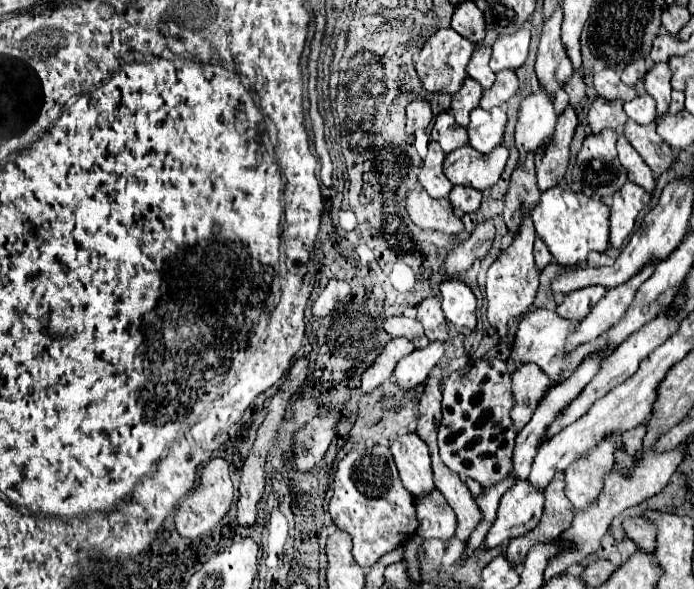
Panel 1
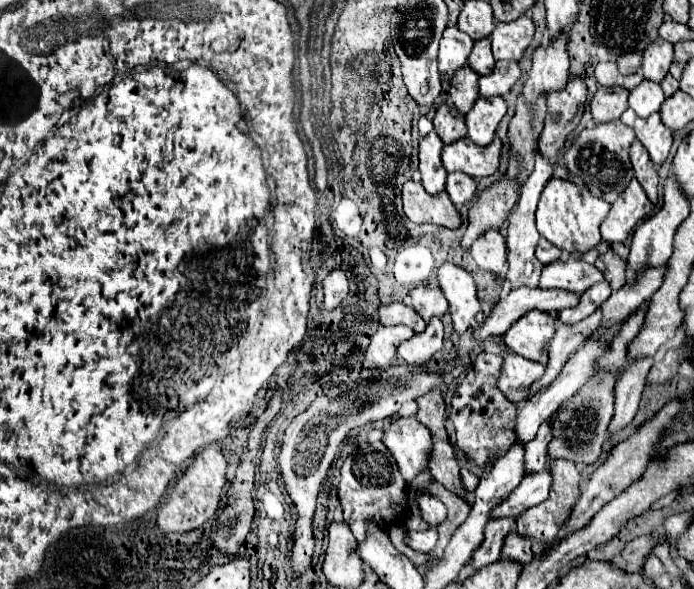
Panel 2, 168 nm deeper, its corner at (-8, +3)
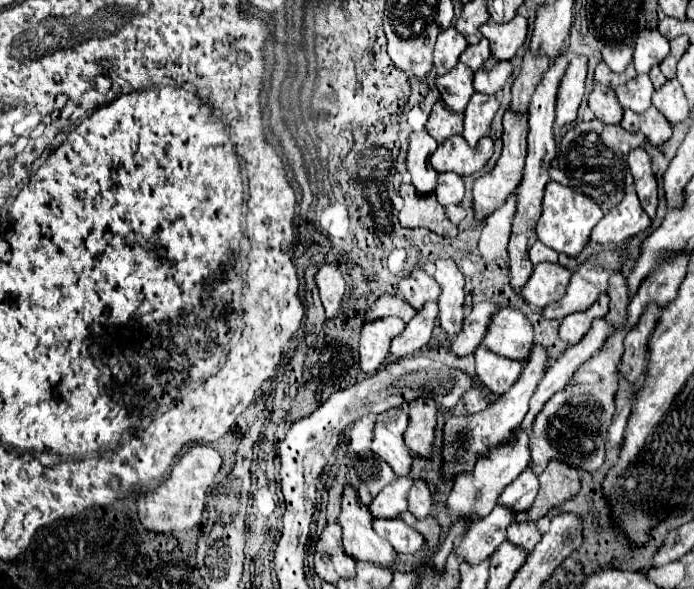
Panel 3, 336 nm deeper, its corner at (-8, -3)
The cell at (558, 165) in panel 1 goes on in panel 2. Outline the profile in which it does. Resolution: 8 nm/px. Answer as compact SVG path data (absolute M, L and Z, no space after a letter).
M571 78L561 94L547 96L549 112L545 118L545 128L539 136L539 152L545 158L555 162L559 150L565 146L569 132L579 126L579 120L585 110L585 100L587 86L581 78Z

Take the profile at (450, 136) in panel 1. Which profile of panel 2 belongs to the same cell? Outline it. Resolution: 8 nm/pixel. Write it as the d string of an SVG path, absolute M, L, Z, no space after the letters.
M443 104L437 108L433 124L435 124L435 132L439 134L443 144L453 144L467 136L465 116L461 112L457 112L455 106L451 106L451 104Z

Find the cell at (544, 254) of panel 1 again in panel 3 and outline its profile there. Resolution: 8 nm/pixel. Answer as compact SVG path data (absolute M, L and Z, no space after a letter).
M535 242L531 248L529 248L529 260L533 264L539 264L539 262L557 262L557 252L547 248L545 244L541 242Z

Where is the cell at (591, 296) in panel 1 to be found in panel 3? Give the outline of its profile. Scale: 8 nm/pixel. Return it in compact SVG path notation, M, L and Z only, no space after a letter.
M605 294L605 296L599 296L599 300L591 308L565 316L559 328L561 340L567 344L577 344L591 330L593 320L603 318L607 312L609 312L609 296Z

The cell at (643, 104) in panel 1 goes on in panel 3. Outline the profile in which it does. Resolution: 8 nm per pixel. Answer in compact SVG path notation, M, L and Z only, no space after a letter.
M637 74L627 84L615 88L617 100L623 108L629 108L633 112L643 112L651 106L653 96L653 84L649 80L649 74Z

